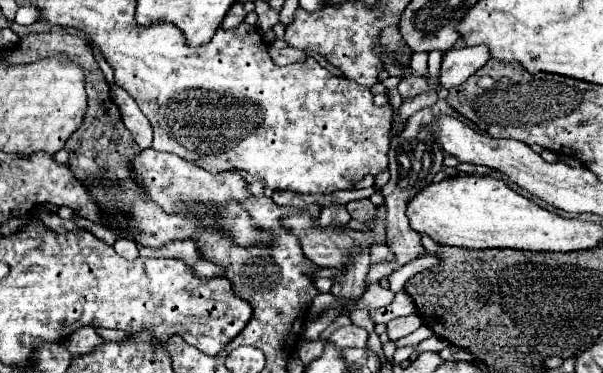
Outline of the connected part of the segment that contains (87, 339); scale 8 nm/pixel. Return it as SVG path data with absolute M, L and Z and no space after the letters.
M82 327L74 335L64 339L64 345L68 345L68 351L74 357L74 355L84 355L92 349L98 349L98 345L102 345L102 339L92 327Z

